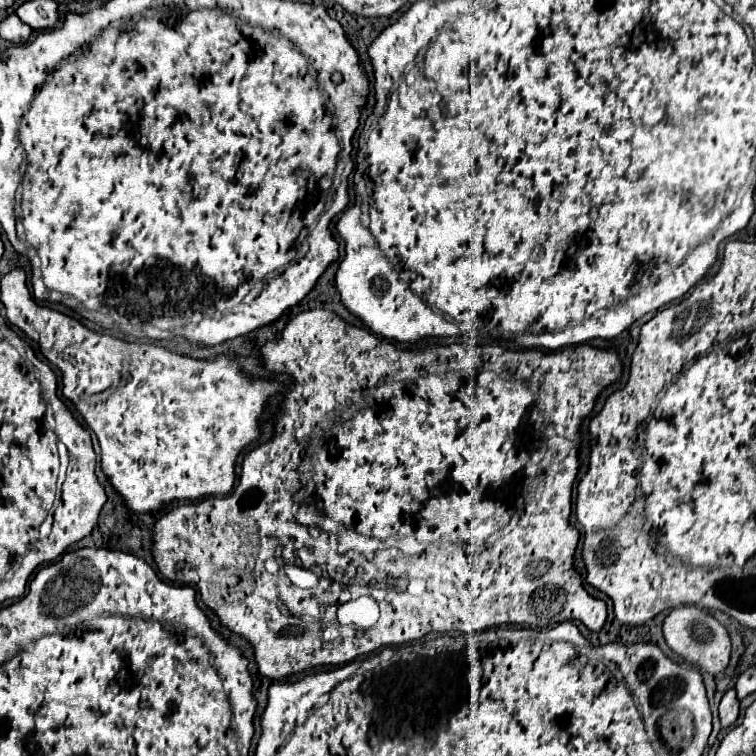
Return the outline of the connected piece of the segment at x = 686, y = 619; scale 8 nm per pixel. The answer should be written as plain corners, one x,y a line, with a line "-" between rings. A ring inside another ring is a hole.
679,606
669,612
663,624
663,634
669,648
679,654
689,666
701,668
709,674
719,674
727,668
731,656
731,638
727,630
705,610
697,606

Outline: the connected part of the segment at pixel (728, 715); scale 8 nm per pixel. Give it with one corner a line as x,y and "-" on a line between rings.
727,690
721,704
719,704
719,718
721,726
733,726
739,716
739,700
735,690

